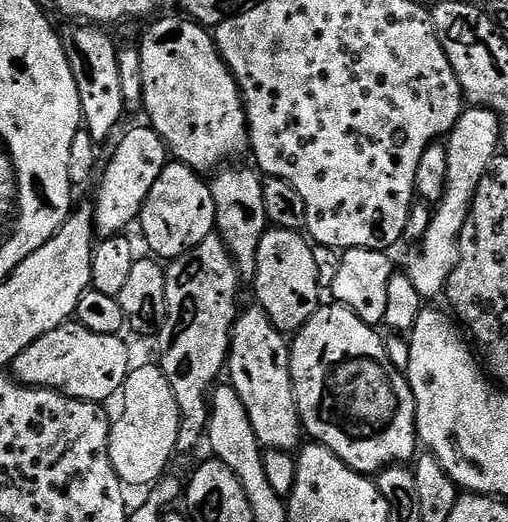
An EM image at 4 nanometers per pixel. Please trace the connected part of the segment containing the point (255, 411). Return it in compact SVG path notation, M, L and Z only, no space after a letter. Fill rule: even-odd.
M250 305L233 323L227 375L229 371L228 382L239 393L262 448L293 453L302 446L303 428L297 414L297 399L293 396L289 348L286 336L269 320L263 308Z

